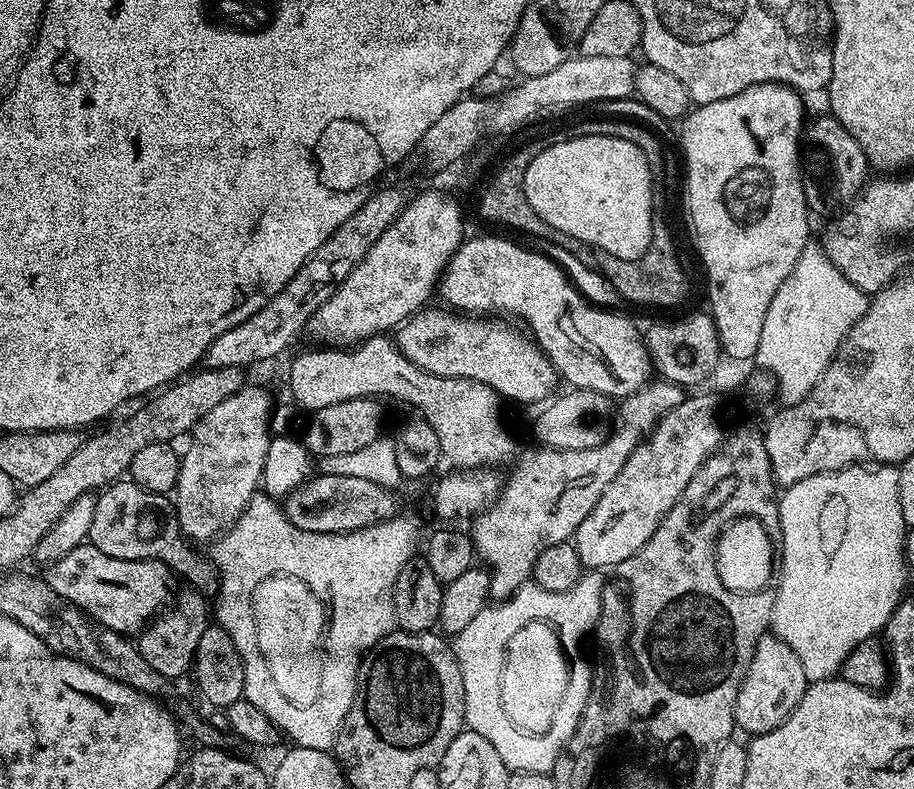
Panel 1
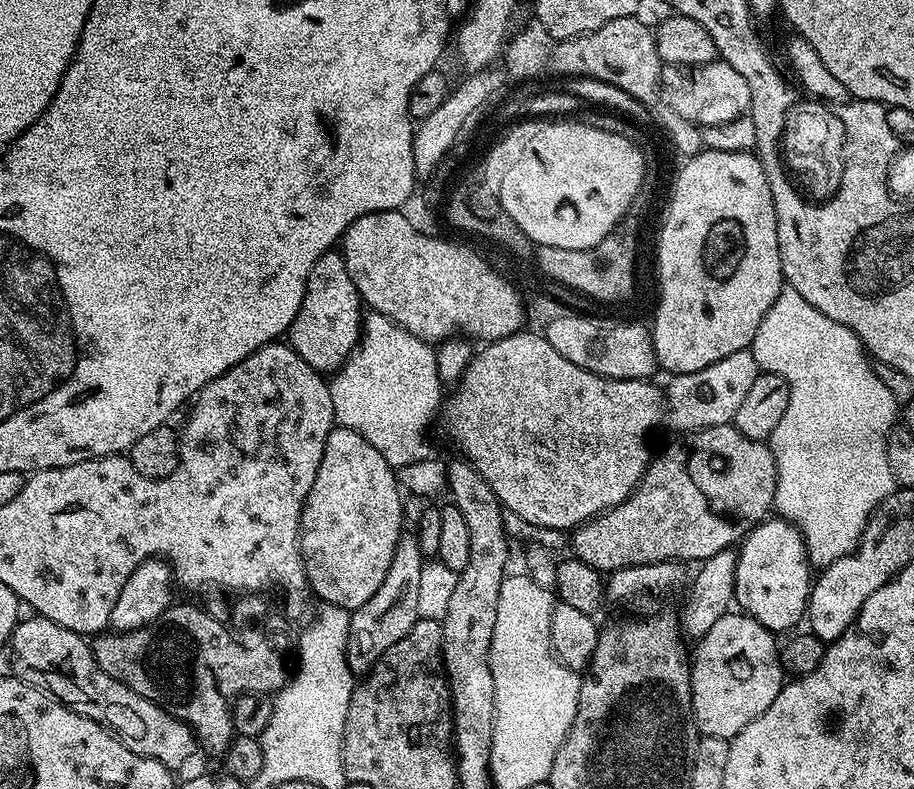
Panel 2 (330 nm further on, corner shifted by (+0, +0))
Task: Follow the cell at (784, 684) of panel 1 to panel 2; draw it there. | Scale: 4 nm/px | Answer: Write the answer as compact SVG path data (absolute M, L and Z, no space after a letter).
M729 610L710 626L690 656L692 717L700 736L731 742L758 714L766 714L770 702L784 689L786 673L780 665L777 637L753 616Z

